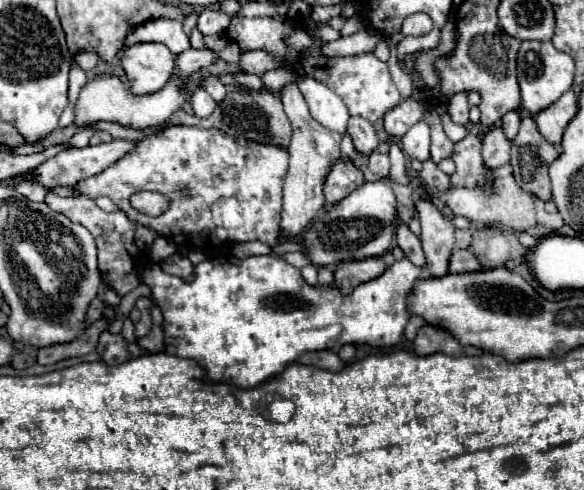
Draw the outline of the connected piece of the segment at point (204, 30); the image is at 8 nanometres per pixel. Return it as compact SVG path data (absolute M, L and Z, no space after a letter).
M202 9L196 26L204 36L218 35L218 33L226 31L228 21L230 21L230 17L224 13L218 13L216 9Z

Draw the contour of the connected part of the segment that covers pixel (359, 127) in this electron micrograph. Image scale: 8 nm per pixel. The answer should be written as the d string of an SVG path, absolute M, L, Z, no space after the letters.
M350 117L348 135L352 137L352 143L354 143L356 151L364 157L368 157L370 153L374 153L378 149L380 139L376 135L376 127L362 117Z

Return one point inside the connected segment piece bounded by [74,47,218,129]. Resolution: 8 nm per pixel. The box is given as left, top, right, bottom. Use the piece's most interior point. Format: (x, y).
(105, 98)

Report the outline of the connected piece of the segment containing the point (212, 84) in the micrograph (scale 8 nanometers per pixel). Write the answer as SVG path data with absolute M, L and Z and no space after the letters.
M208 77L208 79L204 81L204 89L210 93L210 97L212 97L216 103L224 101L224 97L226 97L226 93L228 93L226 85L224 85L220 79L216 79L216 77Z

